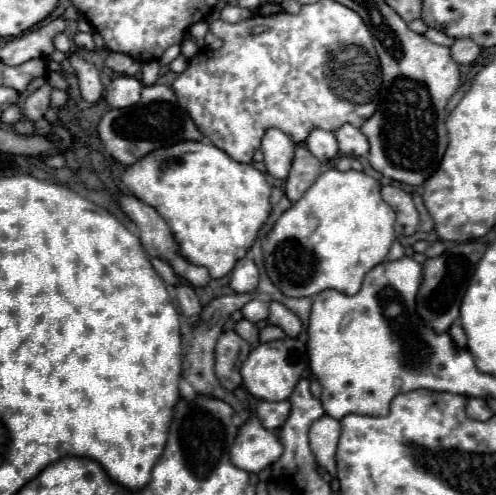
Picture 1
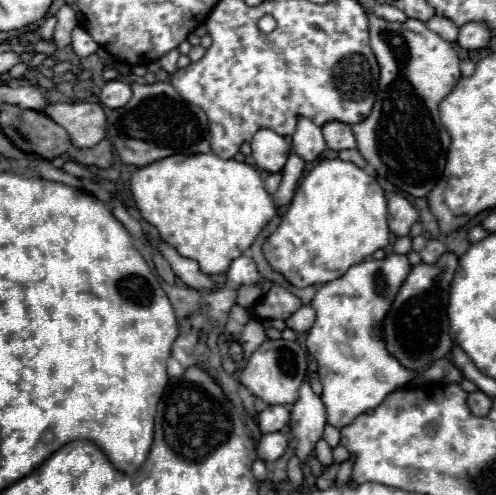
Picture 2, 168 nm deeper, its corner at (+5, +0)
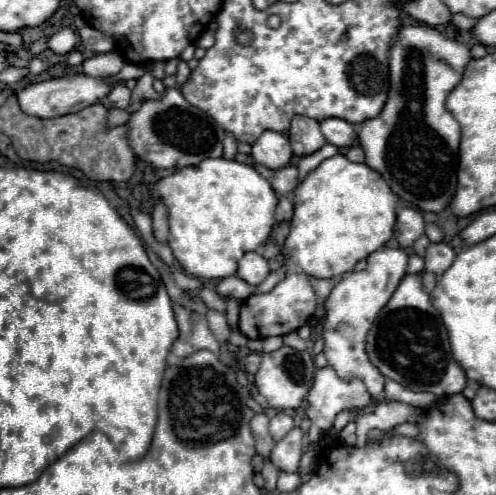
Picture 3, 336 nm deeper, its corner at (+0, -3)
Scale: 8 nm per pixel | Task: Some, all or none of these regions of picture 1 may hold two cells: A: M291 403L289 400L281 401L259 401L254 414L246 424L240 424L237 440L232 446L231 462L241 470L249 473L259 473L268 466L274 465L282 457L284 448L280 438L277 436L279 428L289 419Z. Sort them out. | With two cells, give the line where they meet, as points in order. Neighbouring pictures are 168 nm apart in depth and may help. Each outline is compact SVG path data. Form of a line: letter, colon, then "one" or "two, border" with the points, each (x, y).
A: two, border (254, 413), (264, 427), (276, 432)

